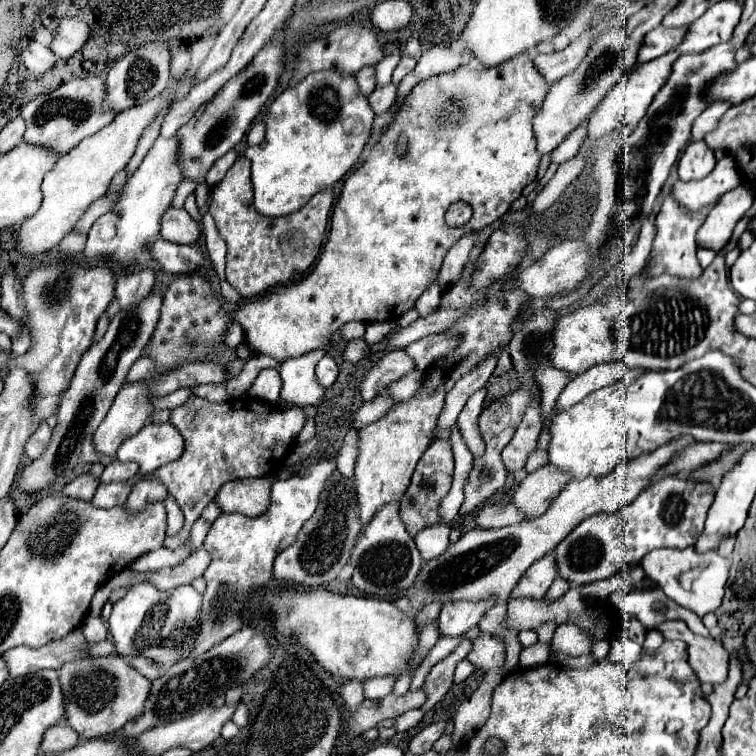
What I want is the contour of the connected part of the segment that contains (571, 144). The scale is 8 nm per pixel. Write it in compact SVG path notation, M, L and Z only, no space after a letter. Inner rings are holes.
M587 120L583 126L575 128L575 132L571 132L571 136L567 136L563 140L563 144L559 144L559 148L555 148L555 152L551 152L551 162L563 164L563 162L571 160L579 152L579 146L585 140L585 136L587 136Z

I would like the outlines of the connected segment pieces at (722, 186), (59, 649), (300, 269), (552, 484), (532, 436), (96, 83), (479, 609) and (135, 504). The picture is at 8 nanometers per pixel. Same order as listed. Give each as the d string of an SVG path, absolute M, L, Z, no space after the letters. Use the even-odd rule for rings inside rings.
M723 156L715 170L697 182L681 182L677 180L671 196L689 210L699 210L703 206L719 202L719 198L731 188L739 186L739 168L735 168L735 160L731 156Z
M79 628L75 632L67 634L63 640L55 640L51 644L45 644L43 648L11 648L3 654L3 660L7 664L9 674L25 676L29 672L37 672L43 668L59 668L67 660L77 660L85 656L81 652L81 646L85 644L85 638Z
M239 156L227 170L225 178L213 186L209 206L209 214L213 216L215 226L227 244L227 282L243 298L255 298L267 294L279 284L297 280L319 256L331 204L333 192L323 190L317 192L301 210L289 216L269 218L259 214L253 206L251 162L245 156Z
M547 464L533 474L527 474L527 478L511 490L511 504L519 508L525 520L533 520L549 508L551 500L555 500L557 492L561 492L567 482L569 476L565 472Z
M535 402L527 408L527 414L523 416L513 440L501 453L502 461L509 472L515 472L515 470L525 466L527 456L535 450L541 426L543 426L541 402Z
M99 76L77 78L61 84L57 90L45 96L37 96L29 104L25 104L21 116L27 122L27 130L23 140L29 144L39 144L45 148L53 148L61 154L75 148L83 138L93 136L103 126L107 126L115 118L115 110L103 110L103 100L107 98L105 80Z
M453 602L445 604L439 614L439 634L441 636L463 636L469 628L473 628L481 616L491 608L493 602Z
M139 476L125 506L129 510L137 510L137 508L141 510L143 504L165 500L165 496L167 496L167 488L163 488L163 484L159 484L159 480L147 480L147 478Z

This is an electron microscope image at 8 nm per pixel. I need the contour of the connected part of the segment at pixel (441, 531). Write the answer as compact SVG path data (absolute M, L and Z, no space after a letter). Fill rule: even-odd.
M435 524L435 526L423 528L415 536L415 544L421 552L421 558L431 560L435 556L441 556L449 546L449 532L451 530L447 524Z

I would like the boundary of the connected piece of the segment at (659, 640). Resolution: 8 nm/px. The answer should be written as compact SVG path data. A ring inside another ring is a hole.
M653 628L653 630L647 630L647 634L645 634L645 646L647 646L647 652L653 654L661 644L663 644L663 636L659 636L659 632L655 632L655 628Z

